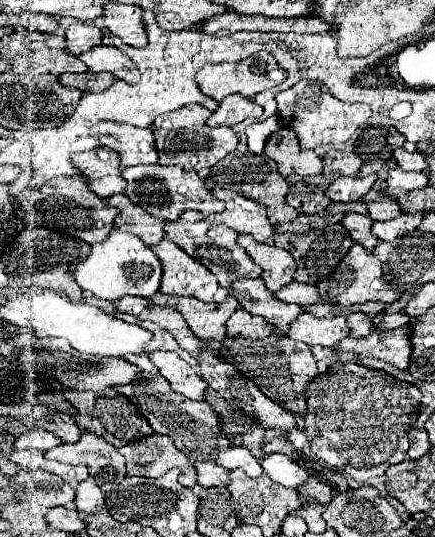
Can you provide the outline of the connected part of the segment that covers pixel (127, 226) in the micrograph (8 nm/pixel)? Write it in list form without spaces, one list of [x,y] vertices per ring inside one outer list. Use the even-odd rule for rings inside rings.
[[[115,194],[107,198],[107,204],[119,208],[119,216],[115,220],[115,228],[123,232],[133,232],[143,238],[145,244],[155,246],[165,238],[165,220],[151,216],[147,210],[129,202],[125,194]]]

